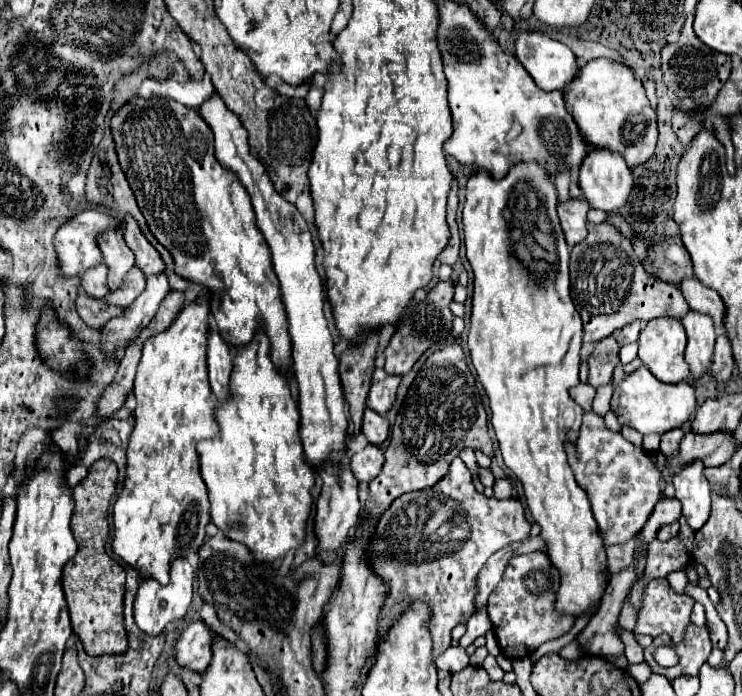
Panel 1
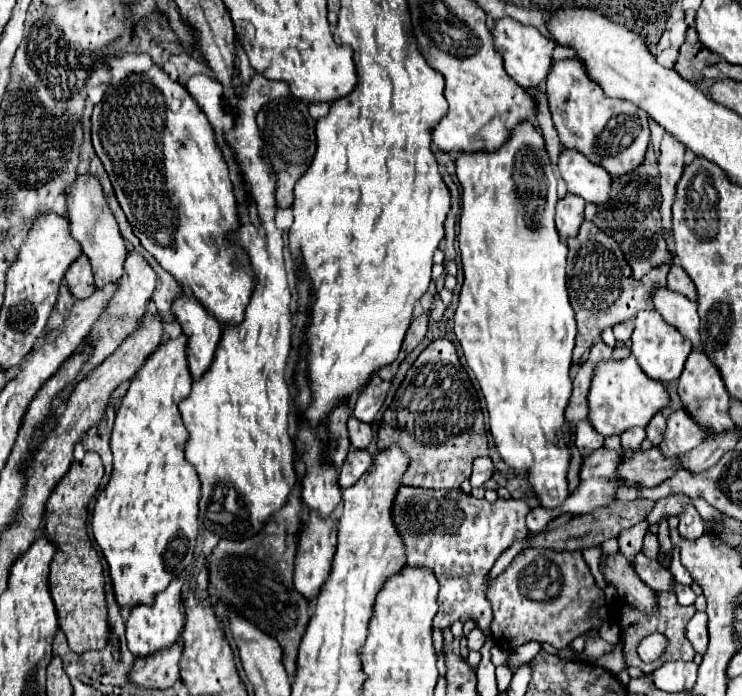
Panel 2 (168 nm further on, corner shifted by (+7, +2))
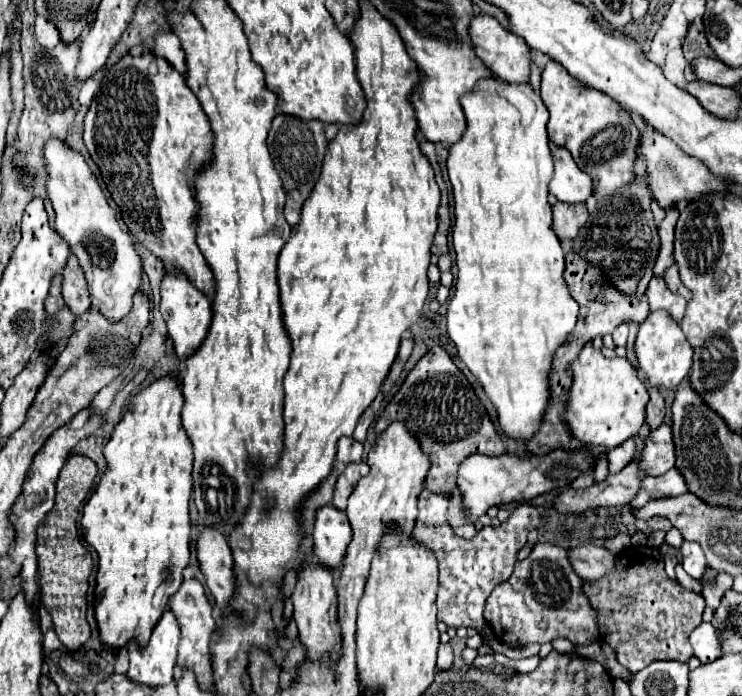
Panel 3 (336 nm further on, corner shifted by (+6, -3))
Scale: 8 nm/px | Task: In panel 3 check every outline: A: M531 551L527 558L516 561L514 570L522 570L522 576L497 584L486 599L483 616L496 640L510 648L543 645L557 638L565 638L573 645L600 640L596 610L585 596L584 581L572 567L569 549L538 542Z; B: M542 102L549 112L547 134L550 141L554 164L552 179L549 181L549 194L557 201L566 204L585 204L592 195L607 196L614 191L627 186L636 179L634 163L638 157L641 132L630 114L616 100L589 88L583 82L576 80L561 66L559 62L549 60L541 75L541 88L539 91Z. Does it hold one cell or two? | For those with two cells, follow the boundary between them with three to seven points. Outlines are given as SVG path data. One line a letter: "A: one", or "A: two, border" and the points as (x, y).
A: one
B: two, border (550, 144), (563, 146), (569, 152), (575, 163), (591, 178), (594, 194)

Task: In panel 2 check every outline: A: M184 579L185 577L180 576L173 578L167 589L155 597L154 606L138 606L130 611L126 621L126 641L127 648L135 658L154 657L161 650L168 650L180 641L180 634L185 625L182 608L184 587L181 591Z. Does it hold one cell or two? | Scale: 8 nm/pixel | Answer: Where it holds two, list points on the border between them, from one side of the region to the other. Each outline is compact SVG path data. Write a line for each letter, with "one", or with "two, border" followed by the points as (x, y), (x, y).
A: one

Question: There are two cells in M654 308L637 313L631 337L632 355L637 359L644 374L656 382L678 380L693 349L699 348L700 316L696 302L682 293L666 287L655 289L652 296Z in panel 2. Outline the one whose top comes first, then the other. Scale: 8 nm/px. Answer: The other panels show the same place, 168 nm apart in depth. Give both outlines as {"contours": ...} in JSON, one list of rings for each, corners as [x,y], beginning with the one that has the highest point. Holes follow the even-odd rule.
{"contours":[[[[667,286],[655,289],[652,302],[668,325],[675,327],[684,339],[688,339],[693,349],[699,348],[700,316],[696,302],[687,299],[682,293],[667,289]]],[[[642,310],[633,318],[634,330],[631,337],[632,355],[637,359],[644,374],[656,382],[672,382],[678,380],[687,362],[689,354],[692,353],[692,344],[675,327],[668,325],[662,315],[652,310]]]]}

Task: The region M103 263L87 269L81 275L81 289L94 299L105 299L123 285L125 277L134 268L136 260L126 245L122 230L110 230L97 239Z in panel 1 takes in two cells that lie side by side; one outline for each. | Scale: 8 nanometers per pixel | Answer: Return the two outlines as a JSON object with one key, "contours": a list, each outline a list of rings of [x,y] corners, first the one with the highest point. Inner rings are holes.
{"contours":[[[[110,230],[97,239],[103,255],[103,263],[107,266],[107,284],[110,292],[117,291],[123,285],[125,277],[134,268],[136,260],[130,247],[126,245],[122,230]]],[[[99,263],[91,269],[87,269],[81,275],[81,289],[94,299],[107,298],[107,295],[110,294],[110,288],[107,284],[108,271],[105,263]]]]}

